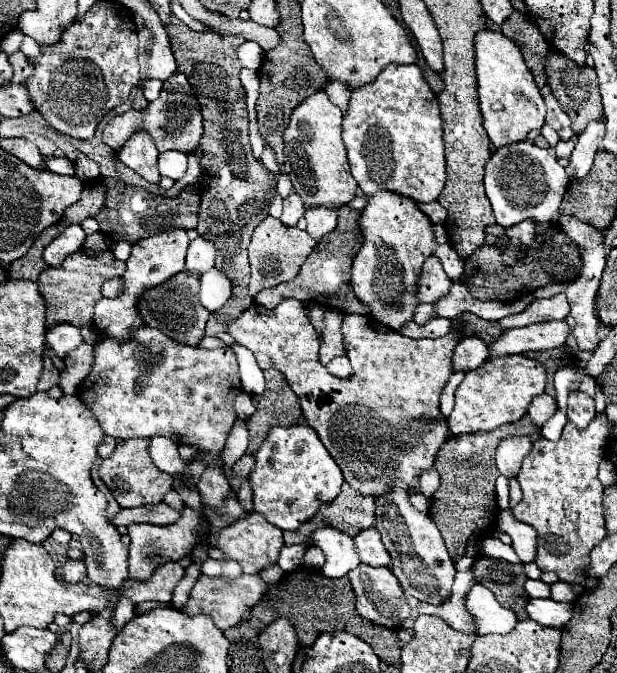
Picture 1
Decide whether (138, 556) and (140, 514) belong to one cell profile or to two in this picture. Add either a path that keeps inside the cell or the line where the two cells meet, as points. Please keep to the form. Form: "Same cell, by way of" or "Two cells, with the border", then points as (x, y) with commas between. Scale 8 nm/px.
Two cells, with the border (126, 526), (136, 522), (139, 522), (140, 524), (153, 524), (158, 526), (173, 524), (179, 521), (179, 519), (181, 519), (182, 510)

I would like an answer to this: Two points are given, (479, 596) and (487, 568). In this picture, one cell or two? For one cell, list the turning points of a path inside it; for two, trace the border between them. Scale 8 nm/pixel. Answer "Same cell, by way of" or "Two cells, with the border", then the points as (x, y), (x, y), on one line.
Two cells, with the border (476, 582), (482, 583), (495, 596), (495, 599), (497, 599), (497, 601), (503, 607), (510, 609), (512, 612), (515, 612), (518, 621)

